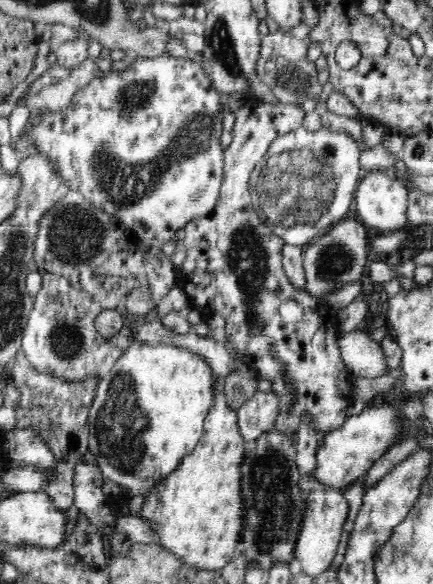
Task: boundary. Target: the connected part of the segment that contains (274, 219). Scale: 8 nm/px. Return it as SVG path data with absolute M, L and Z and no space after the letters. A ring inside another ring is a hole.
M301 127L272 144L268 160L252 172L252 196L260 198L264 221L287 246L308 246L344 219L360 182L359 142L346 132ZM290 148L290 150L286 150ZM288 156L288 158L286 158ZM272 190L272 192L268 192Z

